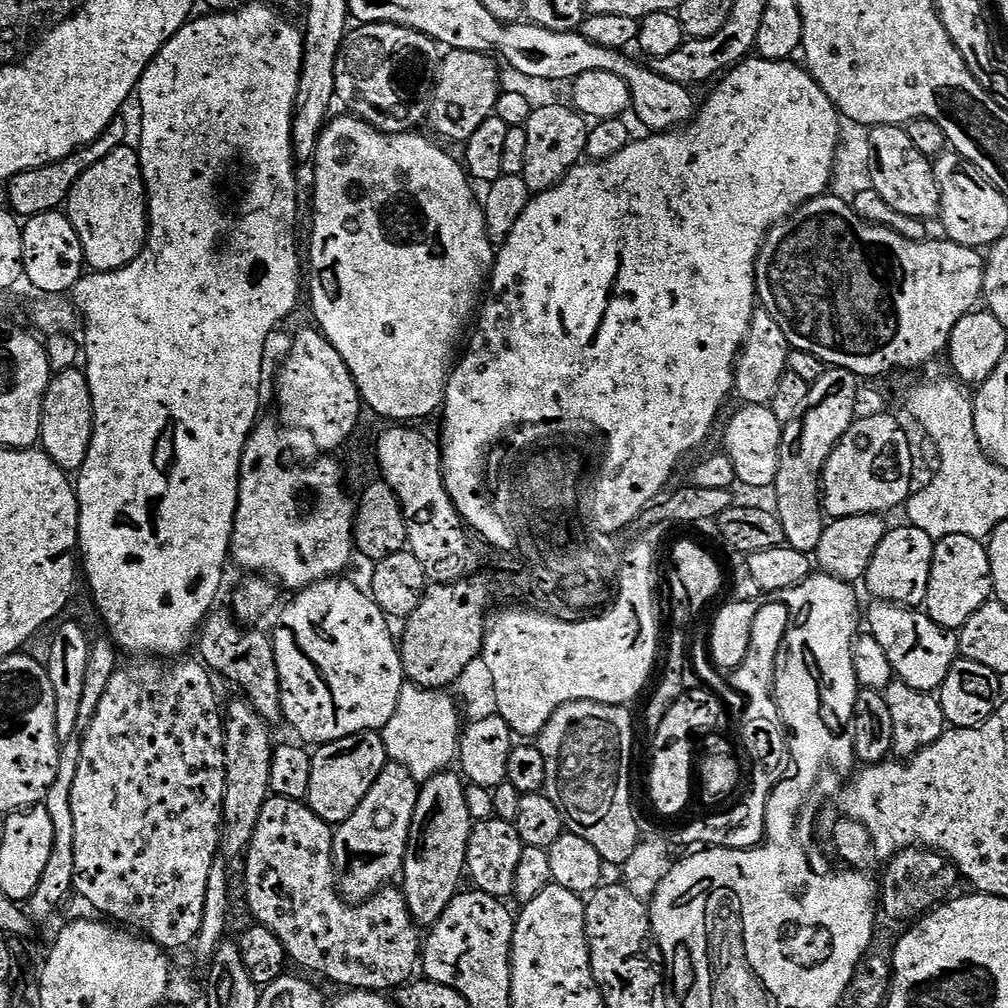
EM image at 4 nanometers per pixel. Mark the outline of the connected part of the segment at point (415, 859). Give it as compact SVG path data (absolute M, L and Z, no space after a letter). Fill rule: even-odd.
M441 771L432 780L424 782L416 798L416 813L414 814L413 826L416 832L420 833L419 851L412 852L412 860L409 860L409 866L407 867L408 881L403 893L405 900L408 901L408 911L412 913L413 917L421 925L424 923L425 926L433 925L436 921L436 912L446 910L451 900L461 891L460 879L465 879L466 876L468 844L473 838L472 826L474 819L468 809L468 793L465 781L459 776L460 781L450 771ZM432 880L440 880L440 888L436 888L436 884L432 884Z

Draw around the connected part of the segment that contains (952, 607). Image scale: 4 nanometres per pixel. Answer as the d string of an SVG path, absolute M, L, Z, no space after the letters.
M951 534L950 537L935 541L928 593L923 607L939 628L958 630L983 604L988 603L992 595L992 571L988 550L981 541L963 534Z

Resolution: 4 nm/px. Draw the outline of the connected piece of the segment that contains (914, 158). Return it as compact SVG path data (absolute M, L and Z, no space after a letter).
M873 127L870 134L870 146L872 147L872 176L873 186L898 214L912 216L915 220L927 221L928 216L933 218L940 215L940 188L936 185L936 170L933 161L910 142L907 131L903 127Z

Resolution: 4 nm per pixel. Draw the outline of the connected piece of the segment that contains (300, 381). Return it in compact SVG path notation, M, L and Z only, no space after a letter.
M320 344L312 356L304 352L304 356L300 356L300 364L285 367L284 370L278 376L278 406L284 410L284 420L304 424L304 402L318 402L318 436L325 443L323 453L331 453L339 444L346 443L356 423L362 419L362 413L356 404L356 380L350 374L342 354L338 354L332 345L324 348L324 344Z

